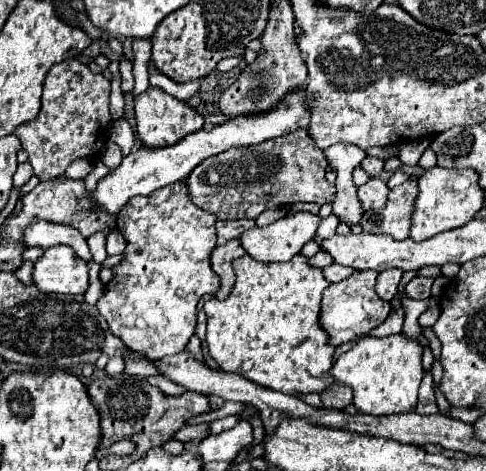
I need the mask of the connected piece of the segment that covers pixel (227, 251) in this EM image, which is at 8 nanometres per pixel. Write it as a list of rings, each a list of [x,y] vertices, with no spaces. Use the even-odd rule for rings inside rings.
[[[230,239],[226,245],[222,247],[216,247],[212,251],[212,269],[220,275],[222,283],[220,283],[220,289],[216,293],[218,299],[226,299],[230,289],[232,289],[232,283],[234,283],[234,271],[232,271],[232,261],[242,257],[246,251],[242,247],[242,243],[238,239]]]

